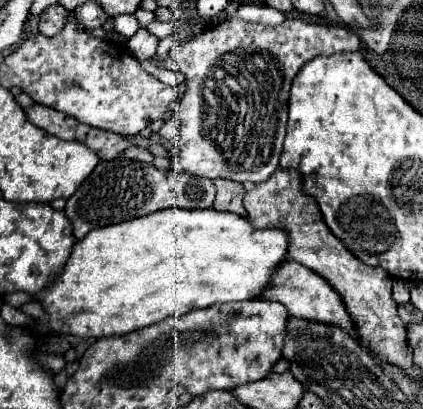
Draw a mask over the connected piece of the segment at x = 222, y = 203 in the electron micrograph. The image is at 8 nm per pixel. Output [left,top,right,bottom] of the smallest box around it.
[214,180,246,214]

